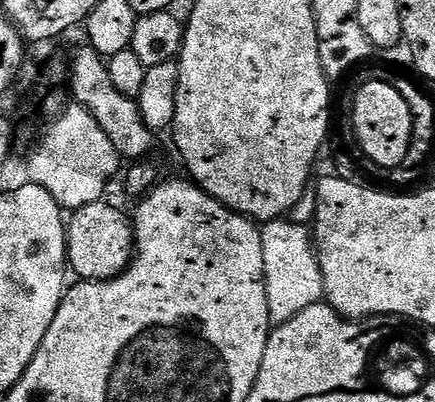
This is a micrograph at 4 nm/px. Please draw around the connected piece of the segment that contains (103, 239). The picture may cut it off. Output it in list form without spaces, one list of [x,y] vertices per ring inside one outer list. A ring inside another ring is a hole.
[[[99,200],[82,206],[69,215],[66,227],[66,261],[69,269],[87,282],[108,282],[130,266],[134,256],[133,221],[122,210],[109,206],[106,200]]]

